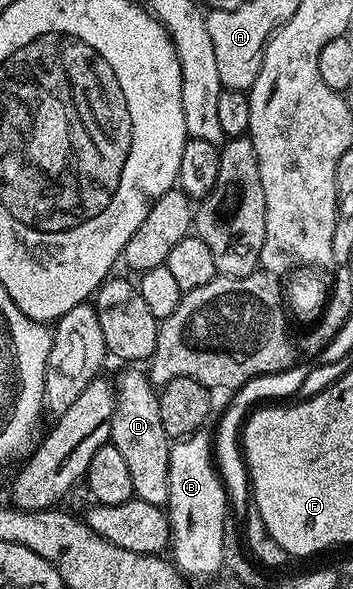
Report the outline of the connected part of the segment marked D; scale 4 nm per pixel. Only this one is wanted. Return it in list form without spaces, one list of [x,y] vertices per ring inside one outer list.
[[[127,368],[123,375],[114,379],[115,411],[111,417],[110,445],[121,452],[125,465],[129,467],[129,476],[133,480],[133,495],[148,504],[166,507],[169,500],[169,456],[173,445],[172,439],[167,437],[165,427],[161,425],[161,408],[156,387],[151,385],[150,378],[139,368]]]

